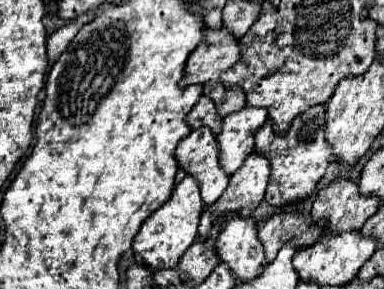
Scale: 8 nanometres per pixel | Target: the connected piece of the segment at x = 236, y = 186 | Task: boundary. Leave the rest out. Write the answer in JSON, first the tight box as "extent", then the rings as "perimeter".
{"extent":[216,153,270,217],"perimeter":[[[250,153],[242,167],[230,177],[230,185],[216,201],[216,211],[224,217],[230,213],[252,215],[258,203],[264,199],[264,191],[270,179],[270,161],[262,153]]]}

